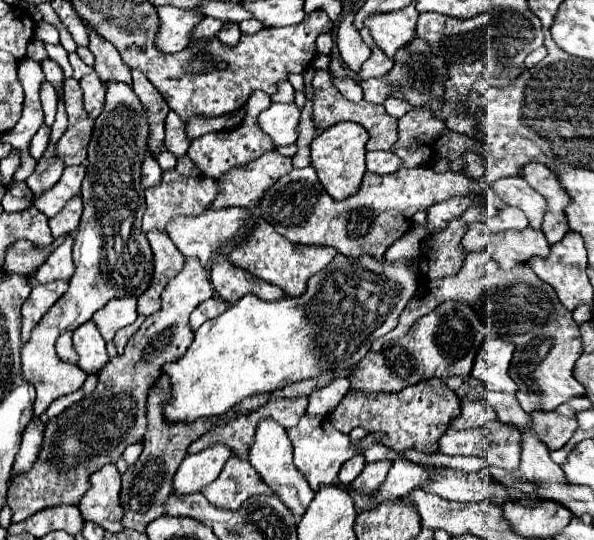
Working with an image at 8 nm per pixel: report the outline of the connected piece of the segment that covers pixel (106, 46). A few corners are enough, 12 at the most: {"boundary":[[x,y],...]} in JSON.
{"boundary":[[86,20],[88,50],[96,56],[100,80],[132,84],[130,68],[116,46]]}

